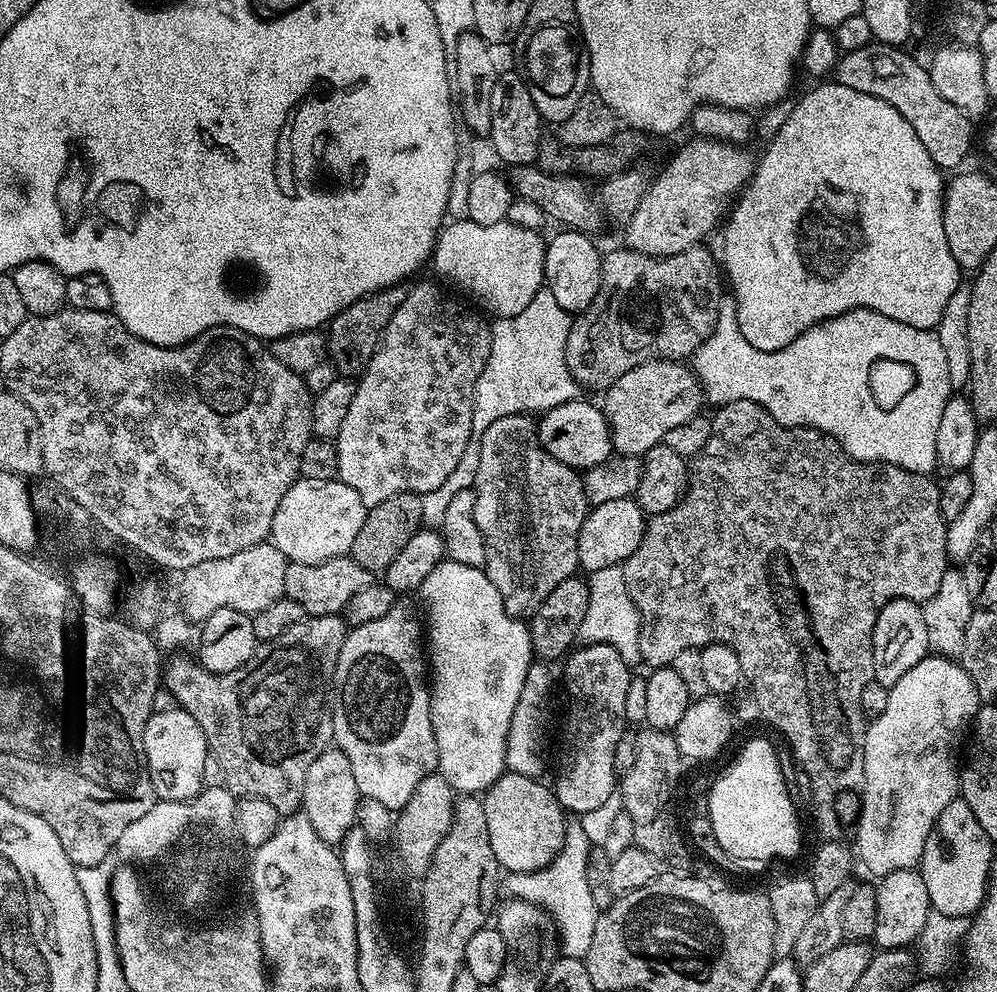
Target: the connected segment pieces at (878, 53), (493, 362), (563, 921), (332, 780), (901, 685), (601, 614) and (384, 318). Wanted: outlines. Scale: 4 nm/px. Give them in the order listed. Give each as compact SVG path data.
M873 42L862 46L862 50L850 50L837 59L834 69L835 83L850 86L850 90L858 90L858 94L870 94L874 98L882 98L882 102L890 102L914 126L914 134L922 146L926 146L930 158L942 170L959 169L968 151L972 148L973 121L954 102L948 102L938 90L934 90L934 82L930 82L930 74L923 63L919 64L903 47L894 44Z
M542 290L530 298L530 306L522 314L501 316L491 325L490 358L486 358L474 390L473 437L486 434L498 418L543 414L581 395L580 385L566 366L566 338L572 321L554 294Z
M569 823L564 830L564 845L560 847L560 853L545 868L536 872L513 872L506 880L509 897L538 904L552 917L558 929L559 947L568 954L588 952L590 942L594 939L598 910L594 906L593 896L590 895L590 885L586 883L589 851L590 843L580 823Z
M335 746L328 747L325 752L314 758L310 770L306 770L306 786L302 786L304 803L302 811L310 818L310 826L314 826L318 838L322 842L339 846L344 843L344 835L357 823L357 812L362 801L358 782L354 782L354 774L350 771L350 760L342 750Z
M937 654L925 656L918 666L906 670L895 686L888 689L886 710L871 717L864 729L864 791L859 797L860 816L858 812L855 825L854 848L859 863L861 860L865 870L873 872L873 877L919 865L926 838L936 824L938 814L942 814L942 810L946 810L946 806L960 795L962 745L969 735L972 719L981 707L980 695L970 674L966 674L964 667L955 659Z
M621 565L606 566L587 577L590 602L586 606L586 618L582 618L579 639L584 644L609 644L622 654L630 666L641 663L640 659L640 615L626 590L626 578Z
M403 283L383 288L372 296L358 298L358 302L346 306L346 310L342 310L327 325L328 359L341 377L359 378L364 375L373 354L380 347L380 337L384 335L390 318L394 318L394 310L402 306L407 293L408 288Z

